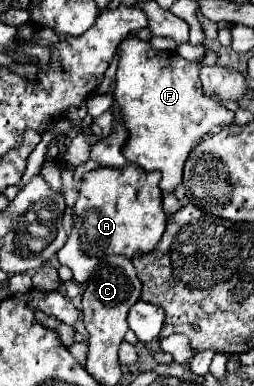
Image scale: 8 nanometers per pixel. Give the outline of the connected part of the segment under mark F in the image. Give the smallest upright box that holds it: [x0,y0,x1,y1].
[115,36,233,192]

